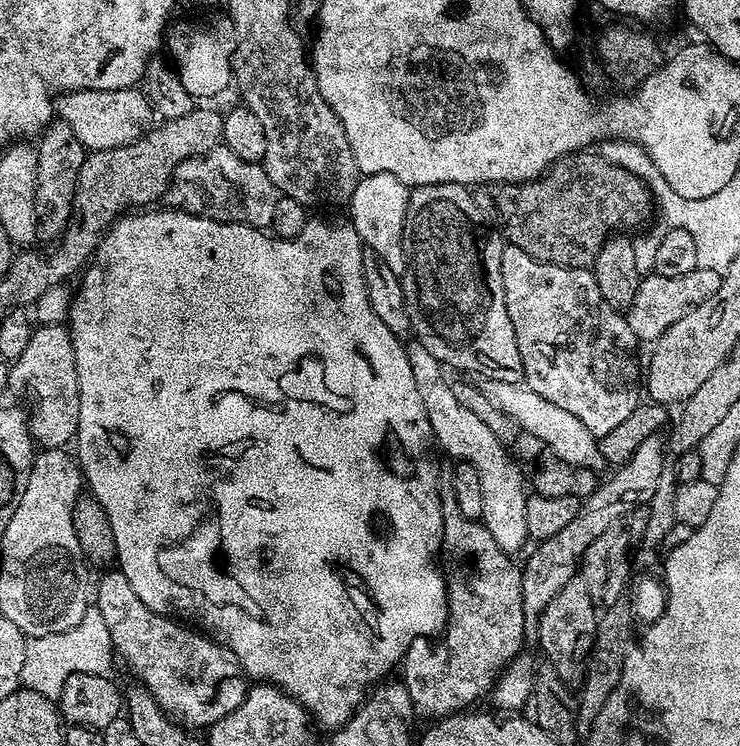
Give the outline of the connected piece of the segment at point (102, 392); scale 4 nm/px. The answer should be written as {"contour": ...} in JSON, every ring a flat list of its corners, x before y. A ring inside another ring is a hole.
{"contour":[[167,206,161,209,161,212,136,210,131,214,121,216,104,233,100,245,96,248,96,255,92,257,79,277,79,280,81,279,80,289,76,288,72,297,66,327,72,333,74,362,78,370,78,390,80,391,80,413,74,437,75,459,80,465,80,471,87,487,88,484,92,487,89,488,91,495,96,496,98,502,102,502,102,510,106,510,106,518,110,518,110,526,114,530,118,568,126,574,126,578,132,580,134,594,138,594,138,598,142,598,142,602,146,602,146,606,150,606,150,610,155,612,168,614,173,611,172,607,176,607,181,612,179,613,181,617,193,616,194,619,201,620,204,623,203,631,212,639,217,640,219,644,225,644,240,659,240,665,253,681,275,684,286,695,294,697,308,711,317,725,325,724,328,730,335,730,341,724,345,724,353,712,363,704,370,685,373,682,383,681,387,677,384,675,395,664,397,667,403,661,404,652,410,646,410,642,416,640,418,630,428,630,424,628,432,628,436,623,439,625,446,616,448,602,446,580,441,573,440,576,436,573,436,568,432,565,432,559,435,556,437,559,442,548,444,531,442,485,438,475,438,464,432,461,434,437,430,418,426,418,426,406,422,406,418,385,414,383,414,370,410,370,407,347,402,345,401,339,390,330,390,326,385,326,382,318,374,314,374,306,370,306,364,277,366,248,356,232,356,227,347,219,316,220,316,218,310,218,302,234,298,234,293,240,282,240,275,234,269,234,267,231,251,228,245,224,227,224,221,220,195,216]]}

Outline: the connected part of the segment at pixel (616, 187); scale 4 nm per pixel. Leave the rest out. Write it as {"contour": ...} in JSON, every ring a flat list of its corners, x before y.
{"contour":[[581,150,561,156,543,176,537,176,534,180,524,180,521,184,496,182,491,185,492,204,500,215,499,227,507,243,526,250,526,254,543,264,591,269,598,258,598,250,602,250,610,234,640,228,652,214,654,216,653,195,644,180,612,164,599,151,592,151]]}

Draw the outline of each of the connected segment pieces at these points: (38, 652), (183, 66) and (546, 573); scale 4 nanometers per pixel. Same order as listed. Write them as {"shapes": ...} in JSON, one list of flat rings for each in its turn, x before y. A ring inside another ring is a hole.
{"shapes":[[[89,606,78,626,54,634,34,636,28,640,26,662,22,662,20,684,31,692,58,698,70,674,98,674,111,677,112,663,117,663,117,660,116,650,112,647,110,629,106,627,99,610]],[[214,12,196,20,176,21,166,34,166,46,170,48,180,81,193,99,212,98,232,82,232,56,237,48,237,31,227,13]],[[659,435,646,438,625,464,619,465,612,480,597,483,596,489,583,497,578,514,563,530,558,530,550,538,539,541,536,549,522,564,522,608,524,610,524,634,528,638,539,637,540,619,550,602,566,586,566,582,577,579,576,567,580,559,587,557,594,546,596,538,617,527,616,523,632,515,635,508,643,508,650,504,657,489,657,481,664,467,666,444]]]}

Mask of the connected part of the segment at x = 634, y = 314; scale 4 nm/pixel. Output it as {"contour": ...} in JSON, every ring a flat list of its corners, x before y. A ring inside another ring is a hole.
{"contour":[[695,268,690,274,682,274,682,278,666,278,655,274,645,275,638,286,638,294,634,294,634,302,626,310,626,319,630,330,637,341,656,342,661,334,678,318,682,318,694,306,706,302,714,294,718,294,721,273,715,268]]}

